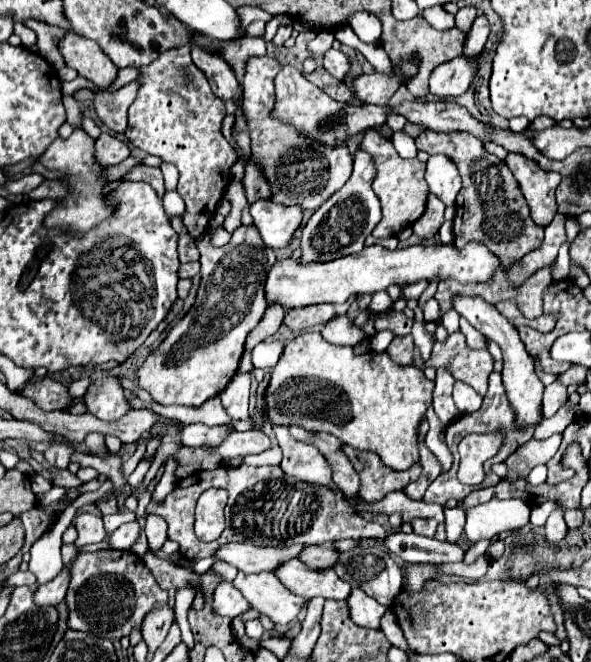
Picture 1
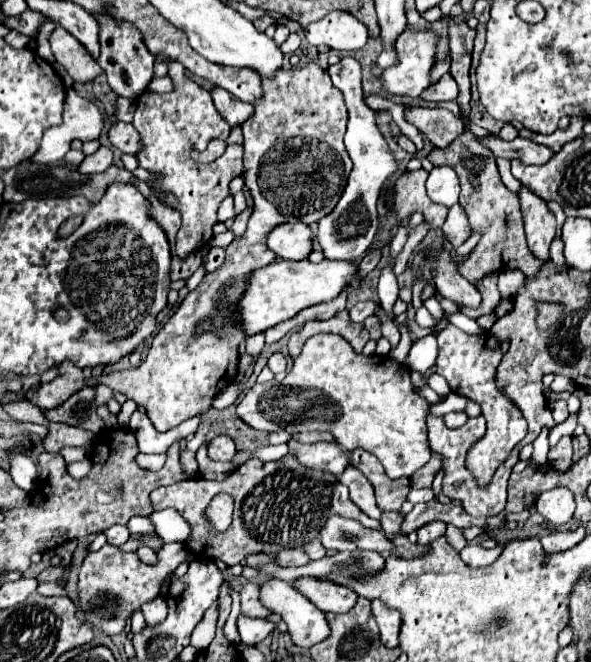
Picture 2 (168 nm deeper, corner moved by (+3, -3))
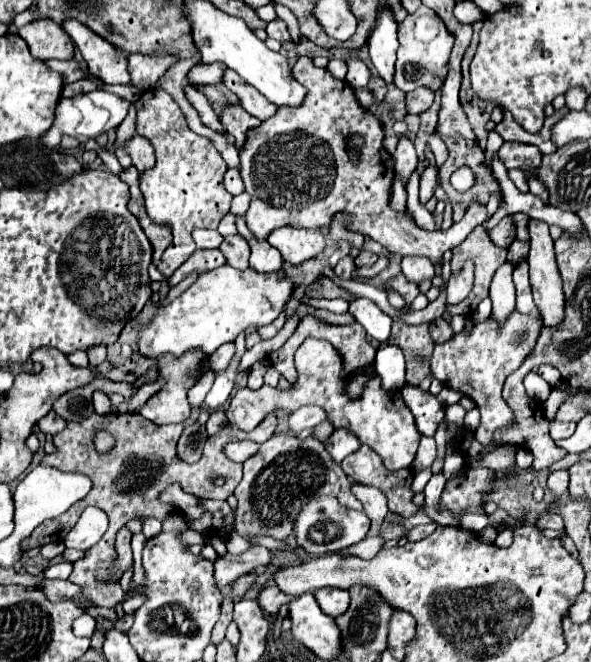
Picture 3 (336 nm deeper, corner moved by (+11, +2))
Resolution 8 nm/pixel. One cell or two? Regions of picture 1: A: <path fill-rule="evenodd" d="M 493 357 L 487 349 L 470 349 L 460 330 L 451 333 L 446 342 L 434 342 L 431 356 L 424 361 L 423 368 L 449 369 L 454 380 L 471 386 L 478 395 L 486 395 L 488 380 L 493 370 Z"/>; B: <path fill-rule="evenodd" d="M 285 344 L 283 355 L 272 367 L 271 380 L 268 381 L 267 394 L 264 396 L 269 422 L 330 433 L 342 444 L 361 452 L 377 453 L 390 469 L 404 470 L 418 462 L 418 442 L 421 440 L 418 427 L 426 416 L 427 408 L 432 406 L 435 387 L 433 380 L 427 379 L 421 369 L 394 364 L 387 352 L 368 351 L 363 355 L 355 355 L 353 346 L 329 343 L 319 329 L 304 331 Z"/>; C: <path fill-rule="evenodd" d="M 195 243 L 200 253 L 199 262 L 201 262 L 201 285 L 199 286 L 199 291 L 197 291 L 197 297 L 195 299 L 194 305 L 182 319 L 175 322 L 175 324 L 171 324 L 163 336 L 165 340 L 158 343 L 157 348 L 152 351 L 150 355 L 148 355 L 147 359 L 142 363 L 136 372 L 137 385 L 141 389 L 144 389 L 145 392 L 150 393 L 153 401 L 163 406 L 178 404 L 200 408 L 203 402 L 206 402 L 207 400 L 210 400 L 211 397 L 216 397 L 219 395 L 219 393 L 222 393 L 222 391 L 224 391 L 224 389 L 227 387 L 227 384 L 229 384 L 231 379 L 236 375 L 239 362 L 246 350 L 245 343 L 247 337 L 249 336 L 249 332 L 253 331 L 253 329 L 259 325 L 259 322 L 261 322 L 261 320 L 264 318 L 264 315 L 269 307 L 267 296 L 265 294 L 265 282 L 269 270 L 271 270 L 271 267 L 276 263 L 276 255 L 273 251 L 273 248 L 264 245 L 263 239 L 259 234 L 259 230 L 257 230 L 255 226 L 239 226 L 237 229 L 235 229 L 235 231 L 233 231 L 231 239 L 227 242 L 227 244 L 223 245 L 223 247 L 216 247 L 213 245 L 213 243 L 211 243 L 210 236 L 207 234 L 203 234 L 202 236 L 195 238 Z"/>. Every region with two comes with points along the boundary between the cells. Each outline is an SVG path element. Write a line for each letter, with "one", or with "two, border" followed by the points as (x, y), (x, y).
A: one
B: one
C: one

